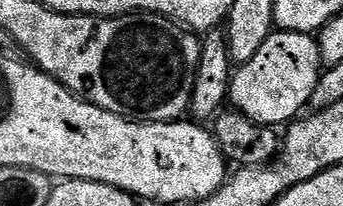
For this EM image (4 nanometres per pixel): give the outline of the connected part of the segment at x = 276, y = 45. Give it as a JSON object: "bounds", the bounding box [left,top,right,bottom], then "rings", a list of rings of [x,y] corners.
{"bounds":[230,30,323,128],"rings":[[[288,30],[273,32],[269,40],[261,44],[257,56],[242,63],[232,73],[230,105],[257,124],[272,128],[279,128],[279,125],[282,127],[298,119],[301,112],[308,109],[322,66],[323,57],[319,44],[312,35]]]}

